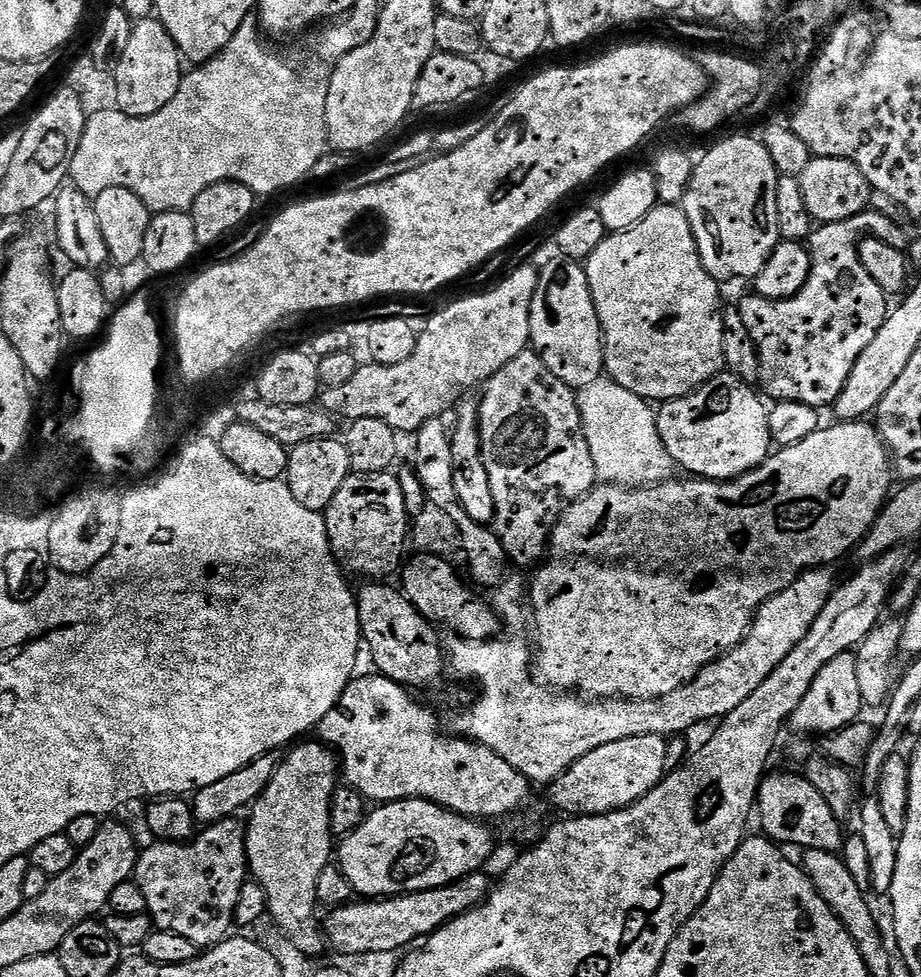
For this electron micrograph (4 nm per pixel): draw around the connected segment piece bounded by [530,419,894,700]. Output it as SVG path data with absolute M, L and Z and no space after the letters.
M867 419L845 420L832 422L829 428L828 425L821 426L814 434L810 434L810 438L781 447L780 453L777 451L769 455L759 468L734 480L684 478L688 480L680 481L679 478L673 478L665 480L663 484L649 484L643 488L604 482L572 504L561 516L560 523L550 537L551 547L556 547L556 556L549 555L539 565L541 568L537 570L536 577L530 580L530 598L532 594L532 608L536 611L534 644L536 648L540 647L538 670L544 674L543 679L553 689L575 690L592 698L653 700L674 694L674 690L695 680L696 675L706 666L734 650L734 646L741 644L744 635L752 627L756 612L771 596L777 596L789 588L801 572L832 566L835 560L842 559L851 548L853 551L867 536L881 509L888 503L894 491L894 461L880 435L879 427L875 423L868 423L872 422Z

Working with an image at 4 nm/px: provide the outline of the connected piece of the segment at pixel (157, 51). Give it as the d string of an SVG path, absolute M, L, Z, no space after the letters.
M155 18L137 20L126 42L126 50L115 61L114 75L118 86L118 109L128 116L158 114L166 102L174 98L180 89L182 57L174 38Z

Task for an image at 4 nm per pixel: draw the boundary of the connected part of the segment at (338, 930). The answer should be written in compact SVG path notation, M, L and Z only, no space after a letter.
M481 870L475 872L474 874L470 874L466 878L462 878L459 880L457 884L447 884L446 886L442 886L441 888L435 888L434 890L426 890L425 892L409 892L407 896L393 896L391 898L364 898L361 899L359 902L344 902L341 903L339 906L333 907L336 908L332 912L332 917L329 918L328 924L326 920L326 935L327 935L327 943L337 948L340 952L345 952L348 955L348 958L355 958L360 955L370 954L372 951L390 951L394 953L399 953L401 951L400 948L407 949L409 946L407 944L412 944L415 940L423 941L425 938L432 935L432 933L436 932L437 929L443 926L443 924L449 924L451 920L455 916L460 916L463 912L471 912L472 909L479 907L480 904L483 904L485 900L488 899L490 893L494 888L494 880L491 880L490 877L487 876L487 871Z

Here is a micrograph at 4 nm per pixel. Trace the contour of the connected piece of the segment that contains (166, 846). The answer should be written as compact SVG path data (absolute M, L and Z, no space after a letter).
M235 819L220 820L209 824L199 834L182 844L152 842L148 849L139 853L134 879L146 894L146 906L152 923L161 932L182 934L197 949L207 950L213 944L221 944L233 931L236 907L244 884L249 883L250 871L247 856L245 829L236 825Z

